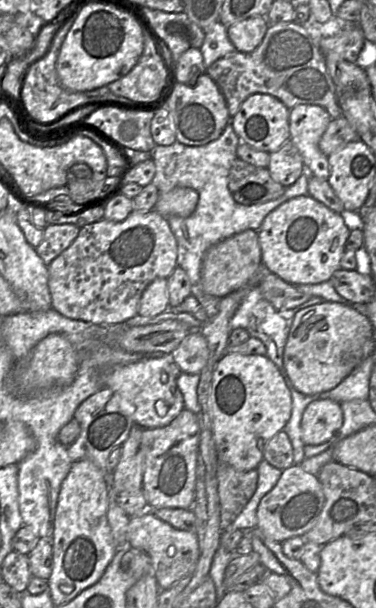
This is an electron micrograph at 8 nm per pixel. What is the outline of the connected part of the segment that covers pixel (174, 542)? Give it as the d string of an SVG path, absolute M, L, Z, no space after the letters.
M148 509L141 514L130 517L127 546L142 550L150 556L160 590L170 588L185 577L197 563L200 554L196 533L176 529L157 518Z

